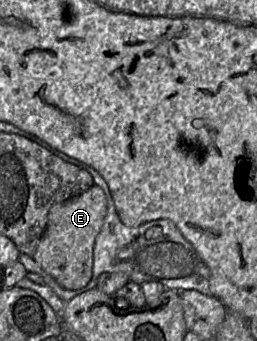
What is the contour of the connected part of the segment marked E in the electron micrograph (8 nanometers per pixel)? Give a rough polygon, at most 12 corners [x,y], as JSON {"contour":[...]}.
{"contour":[[101,187],[51,206],[33,260],[86,286],[107,213]]}

